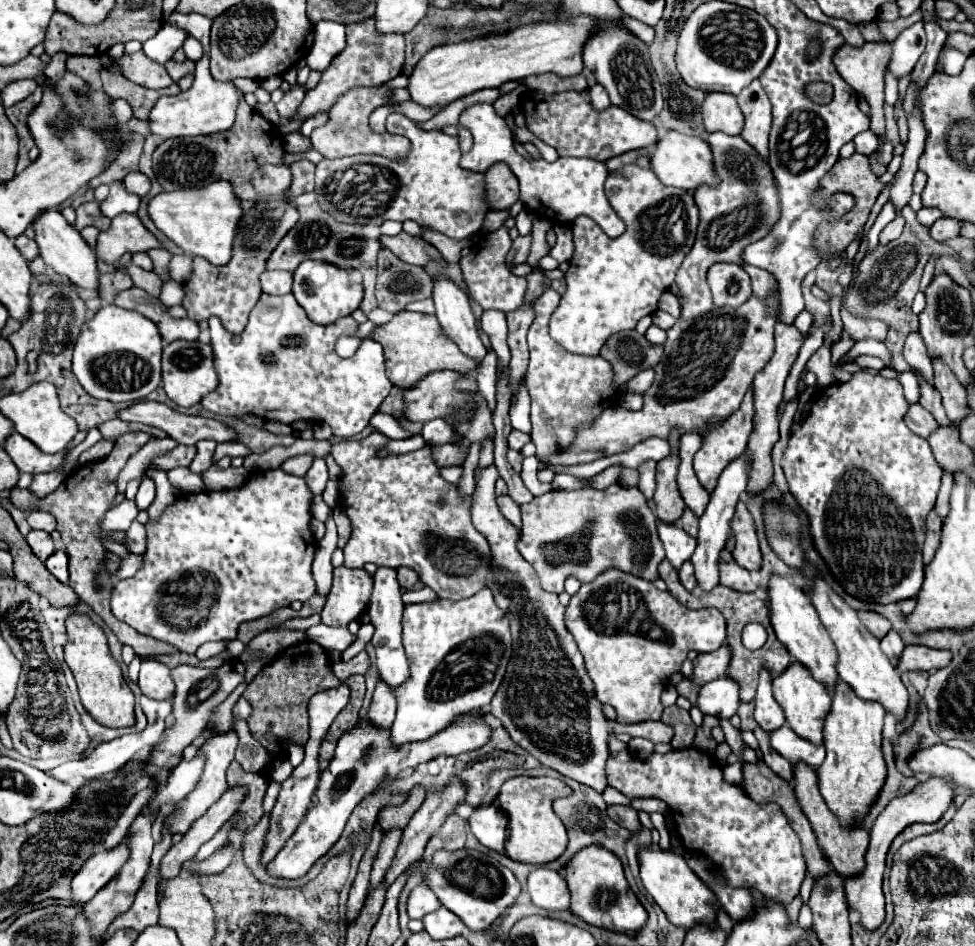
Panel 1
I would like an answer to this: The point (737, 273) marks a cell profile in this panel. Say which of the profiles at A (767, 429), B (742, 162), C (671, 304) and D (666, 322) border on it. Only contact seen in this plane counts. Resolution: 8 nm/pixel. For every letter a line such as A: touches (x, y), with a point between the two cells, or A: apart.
A: apart
B: touches (707, 279)
C: apart
D: apart

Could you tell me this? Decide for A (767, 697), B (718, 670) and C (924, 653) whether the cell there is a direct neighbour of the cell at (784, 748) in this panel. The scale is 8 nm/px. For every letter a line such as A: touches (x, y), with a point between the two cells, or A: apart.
A: touches (778, 728)
B: apart
C: apart

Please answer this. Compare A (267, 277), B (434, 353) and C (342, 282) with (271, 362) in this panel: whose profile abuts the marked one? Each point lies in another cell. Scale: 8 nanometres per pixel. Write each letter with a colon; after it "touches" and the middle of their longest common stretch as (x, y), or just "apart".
A: touches (275, 294)
B: touches (384, 358)
C: touches (309, 317)

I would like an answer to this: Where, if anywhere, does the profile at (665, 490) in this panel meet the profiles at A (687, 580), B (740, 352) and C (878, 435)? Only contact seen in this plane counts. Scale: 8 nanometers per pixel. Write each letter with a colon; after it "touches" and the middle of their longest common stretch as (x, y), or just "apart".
A: apart
B: touches (672, 428)
C: apart

